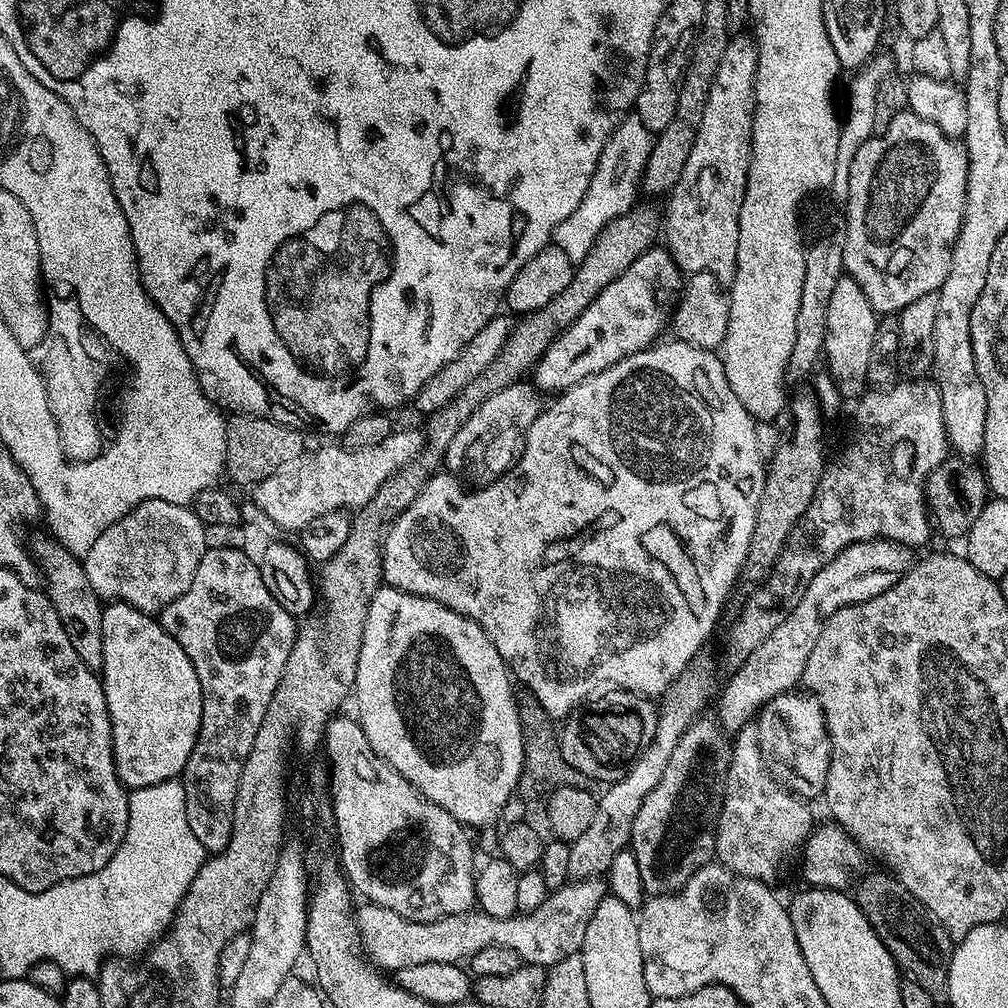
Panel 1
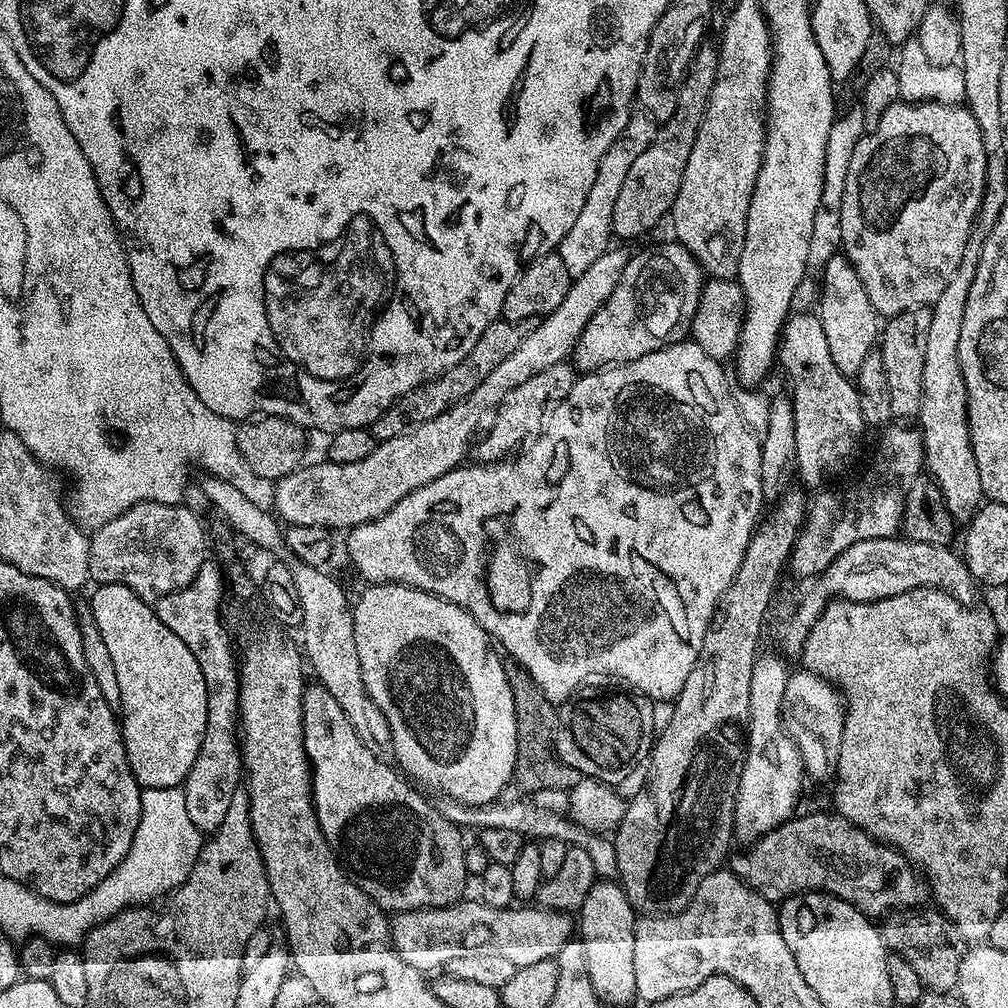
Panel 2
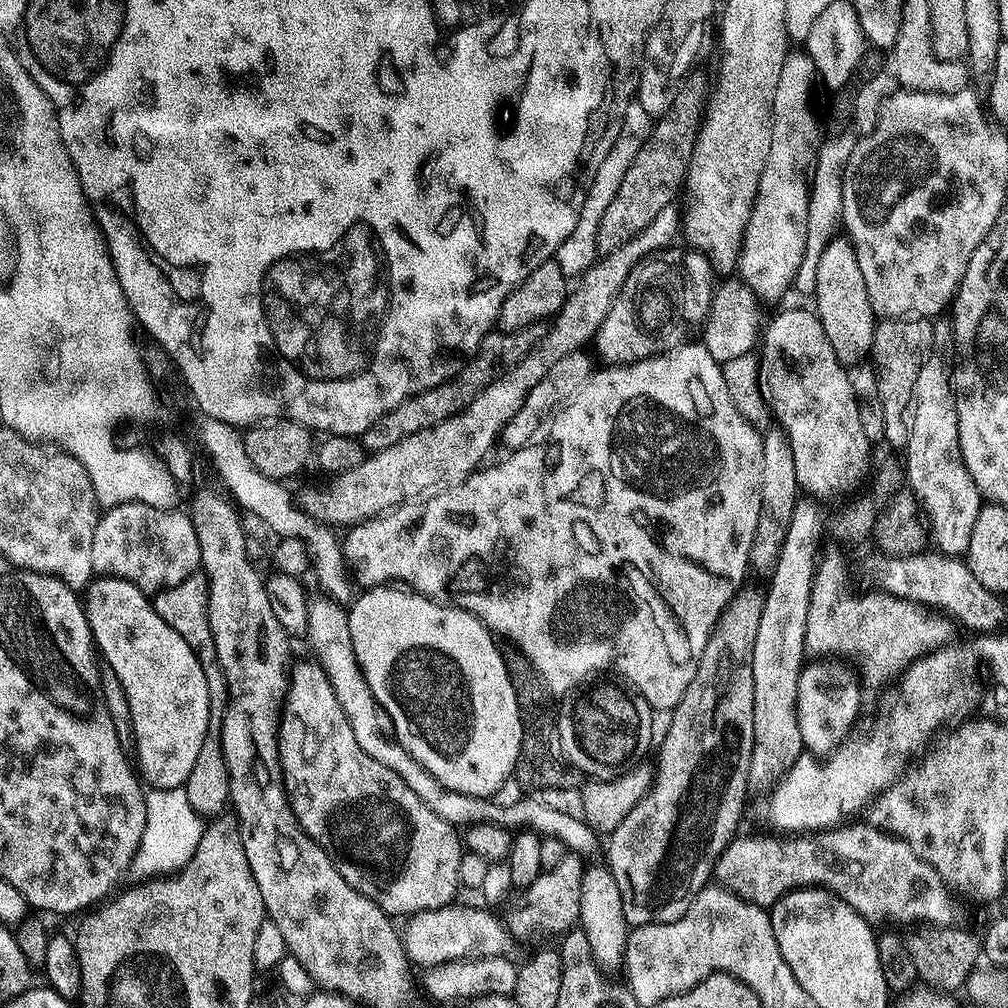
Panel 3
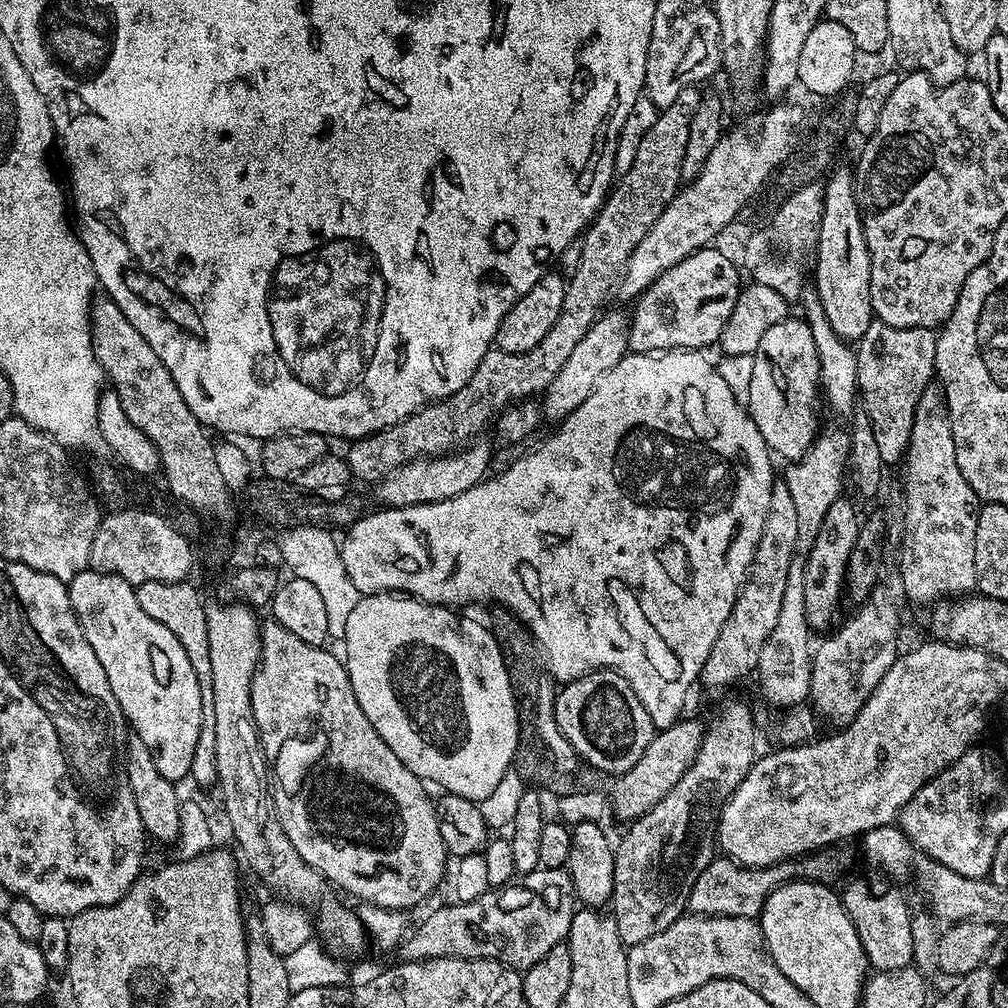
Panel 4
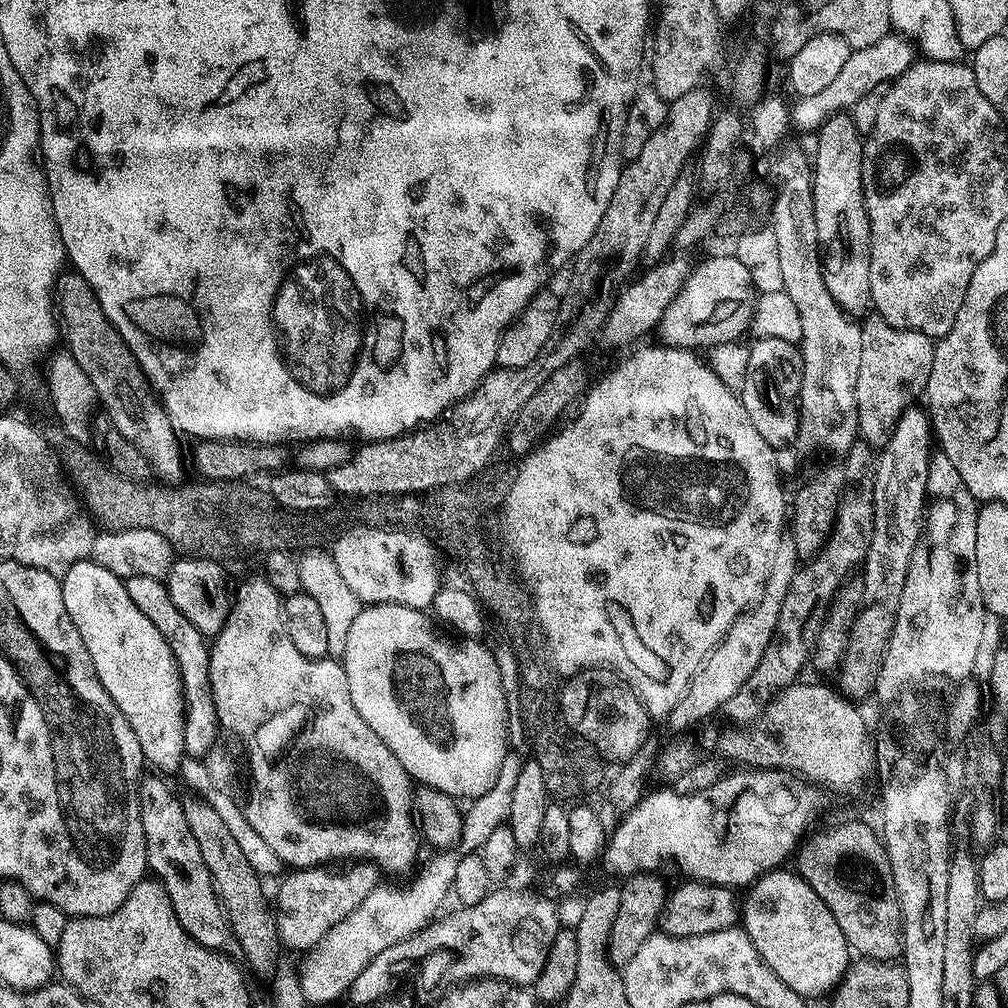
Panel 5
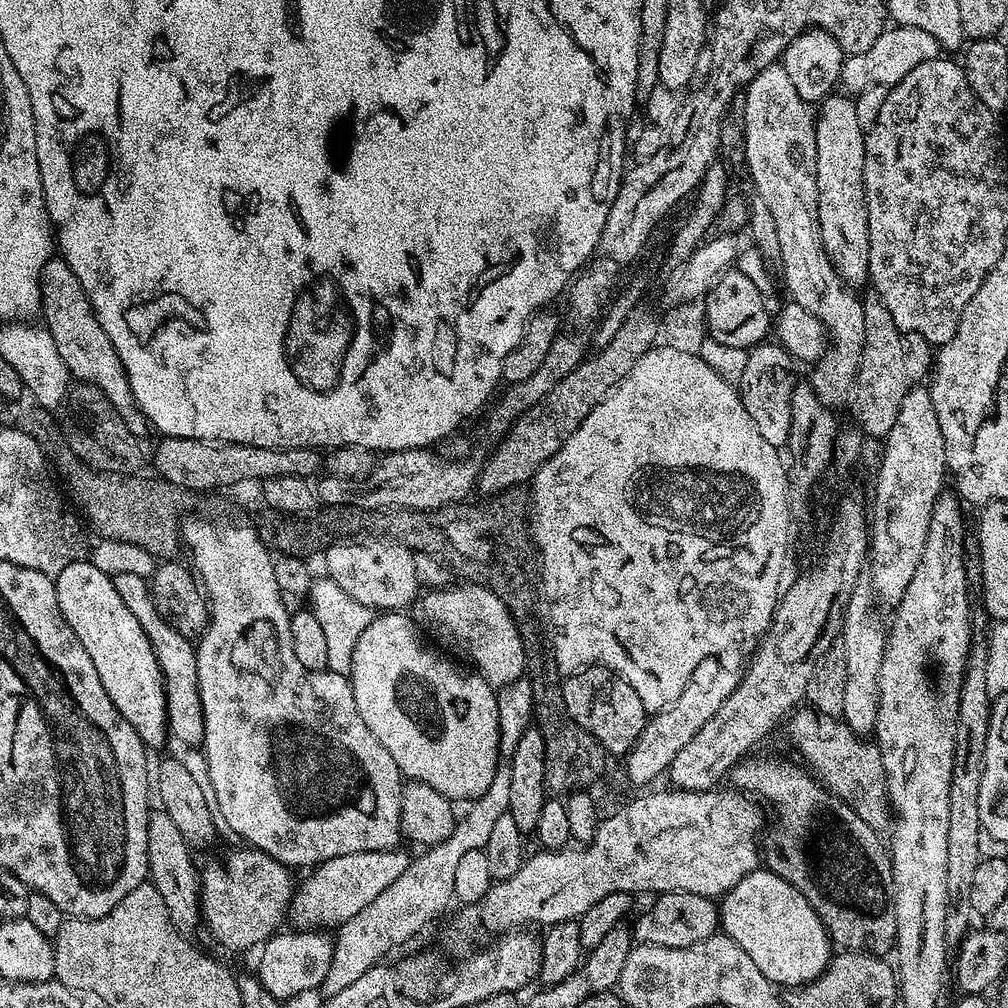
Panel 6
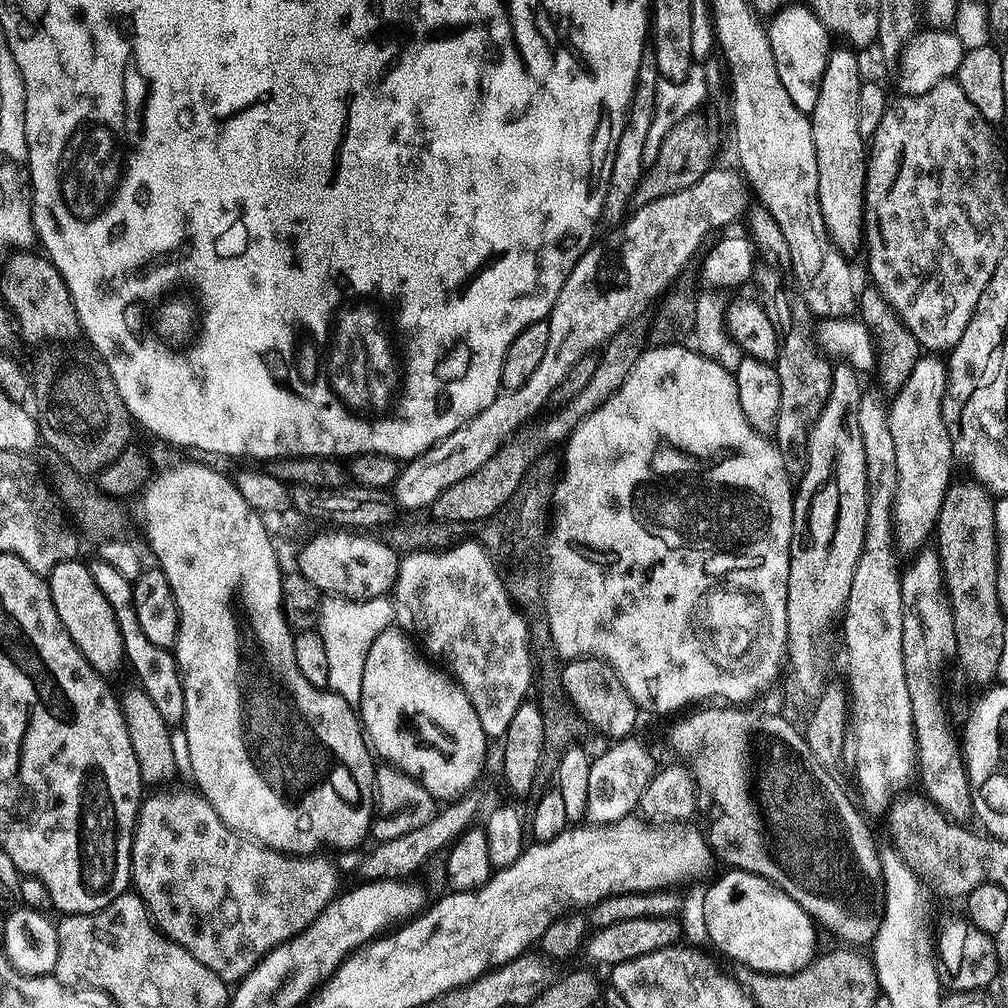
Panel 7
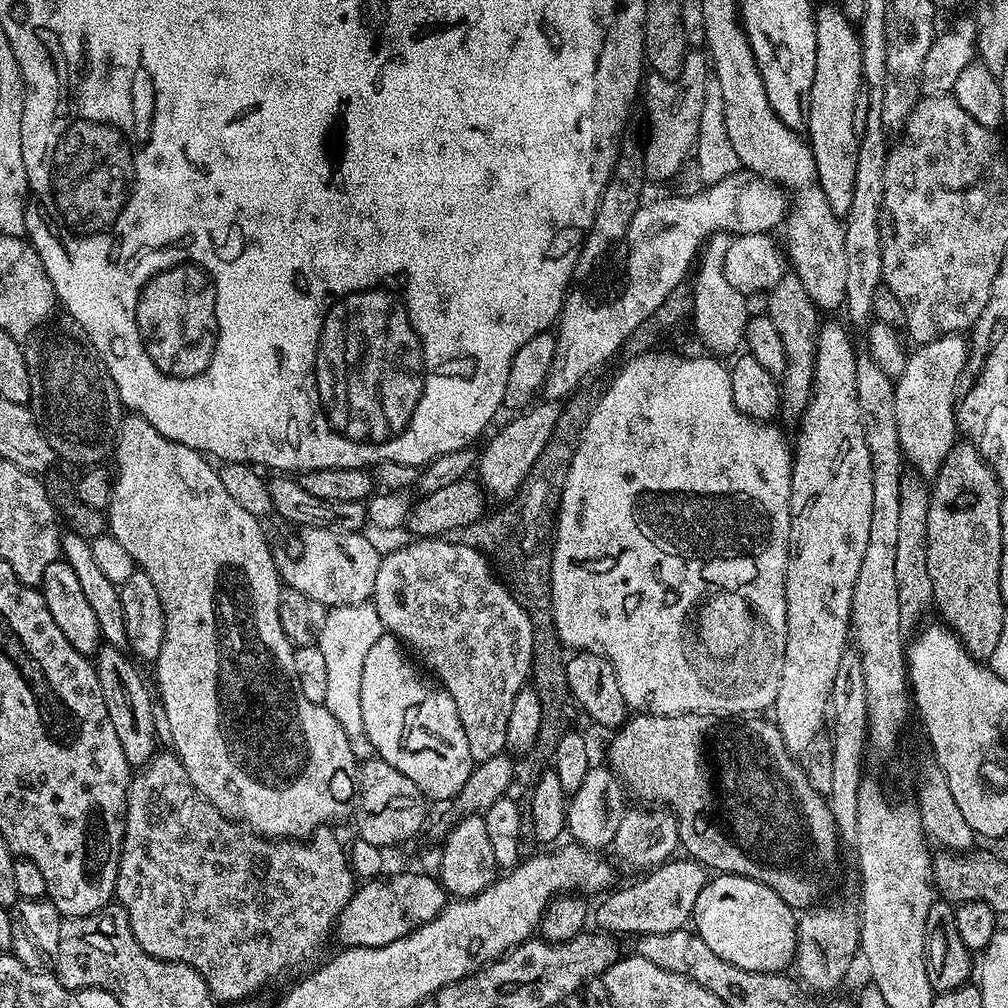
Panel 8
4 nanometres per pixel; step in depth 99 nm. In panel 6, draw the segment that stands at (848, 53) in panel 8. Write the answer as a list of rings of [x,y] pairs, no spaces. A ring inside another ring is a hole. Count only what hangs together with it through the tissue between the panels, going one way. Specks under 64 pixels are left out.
[[[831,94],[819,101],[818,108],[820,108],[820,113],[817,111],[814,116],[814,123],[816,125],[816,181],[818,182],[818,222],[820,223],[820,237],[822,238],[822,246],[830,258],[834,270],[840,275],[841,280],[849,286],[857,286],[856,284],[867,285],[869,283],[870,230],[868,229],[868,207],[866,206],[866,194],[864,193],[864,137],[866,130],[862,125],[858,124],[855,99],[848,94],[839,95]]]

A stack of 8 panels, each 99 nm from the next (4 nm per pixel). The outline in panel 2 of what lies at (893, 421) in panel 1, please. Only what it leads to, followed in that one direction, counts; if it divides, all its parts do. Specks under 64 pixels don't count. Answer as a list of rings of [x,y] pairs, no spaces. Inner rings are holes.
[[[889,427],[883,433],[885,436],[876,448],[877,468],[861,484],[841,492],[815,493],[816,500],[814,496],[800,528],[800,537],[792,548],[790,572],[794,575],[815,578],[856,542],[895,537],[901,531],[906,486],[917,479],[924,468],[924,441],[915,427],[896,427],[900,428]]]

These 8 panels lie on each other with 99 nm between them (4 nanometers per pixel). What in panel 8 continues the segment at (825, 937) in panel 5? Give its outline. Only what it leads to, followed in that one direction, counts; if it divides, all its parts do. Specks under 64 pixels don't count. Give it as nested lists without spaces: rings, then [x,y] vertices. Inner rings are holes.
[[[713,875],[694,902],[691,923],[718,958],[742,966],[742,970],[783,973],[796,959],[797,913],[761,880]]]

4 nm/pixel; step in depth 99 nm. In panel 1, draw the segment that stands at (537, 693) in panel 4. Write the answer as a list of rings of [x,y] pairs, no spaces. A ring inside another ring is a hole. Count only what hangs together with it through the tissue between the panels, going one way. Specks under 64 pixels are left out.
[[[524,690],[521,693],[516,696],[516,709],[522,730],[522,750],[524,751],[518,785],[519,795],[529,802],[535,802],[539,796],[547,797],[560,788],[588,788],[590,784],[588,776],[574,770],[574,766],[570,766],[570,762],[562,758],[557,721],[550,714],[546,714],[546,710],[542,710],[542,702],[538,702],[538,698],[534,698],[532,692]]]

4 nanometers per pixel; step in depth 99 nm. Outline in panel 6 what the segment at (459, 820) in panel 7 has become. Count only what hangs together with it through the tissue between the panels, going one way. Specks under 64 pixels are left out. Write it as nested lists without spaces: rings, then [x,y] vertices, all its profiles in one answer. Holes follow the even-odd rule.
[[[396,848],[362,850],[358,854],[338,854],[338,858],[330,858],[326,862],[315,865],[305,875],[309,876],[301,884],[299,881],[298,887],[292,893],[290,920],[296,923],[293,925],[300,930],[336,930],[348,919],[354,918],[360,910],[365,910],[366,906],[370,905],[370,902],[373,902],[378,894],[393,885],[405,873],[410,856],[400,851]]]

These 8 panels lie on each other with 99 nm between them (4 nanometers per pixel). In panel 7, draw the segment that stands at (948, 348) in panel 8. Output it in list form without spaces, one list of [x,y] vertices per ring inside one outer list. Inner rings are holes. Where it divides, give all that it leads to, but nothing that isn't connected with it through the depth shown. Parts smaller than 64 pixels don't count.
[[[924,354],[914,370],[910,370],[910,378],[906,378],[902,390],[895,392],[888,404],[890,434],[894,438],[894,450],[898,454],[898,486],[892,506],[892,539],[901,553],[916,552],[927,540],[929,543],[936,531],[936,519],[942,510],[942,502],[954,480],[952,443],[946,430],[946,422],[942,418],[942,402],[947,385],[948,370],[945,361],[939,355]]]

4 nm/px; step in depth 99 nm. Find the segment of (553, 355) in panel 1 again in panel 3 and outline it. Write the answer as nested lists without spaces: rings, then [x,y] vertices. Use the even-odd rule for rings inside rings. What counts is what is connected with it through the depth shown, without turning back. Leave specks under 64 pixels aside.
[[[673,246],[645,258],[642,263],[634,266],[634,270],[628,275],[614,306],[610,306],[610,314],[606,314],[598,333],[600,356],[604,359],[605,365],[633,364],[651,356],[660,356],[662,353],[678,347],[679,344],[691,341],[695,337],[692,335],[695,332],[697,335],[703,329],[708,312],[712,309],[714,269],[711,261],[703,252],[687,251],[683,252],[680,246]]]

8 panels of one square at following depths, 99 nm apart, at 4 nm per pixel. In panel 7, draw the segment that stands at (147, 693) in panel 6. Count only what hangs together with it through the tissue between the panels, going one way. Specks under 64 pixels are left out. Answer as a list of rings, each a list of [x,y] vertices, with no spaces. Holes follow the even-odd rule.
[[[79,559],[67,560],[47,573],[48,589],[54,602],[54,610],[58,610],[58,618],[62,618],[62,626],[70,634],[70,638],[78,646],[78,650],[90,662],[95,672],[109,674],[116,672],[125,663],[124,643],[120,627],[116,621],[110,602],[98,590],[92,577],[91,567],[87,563],[80,564]]]

